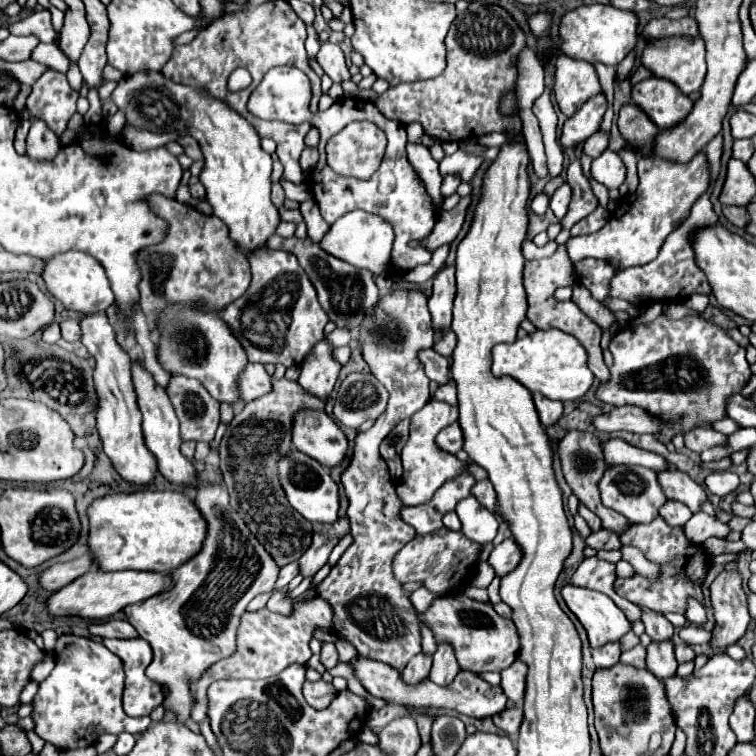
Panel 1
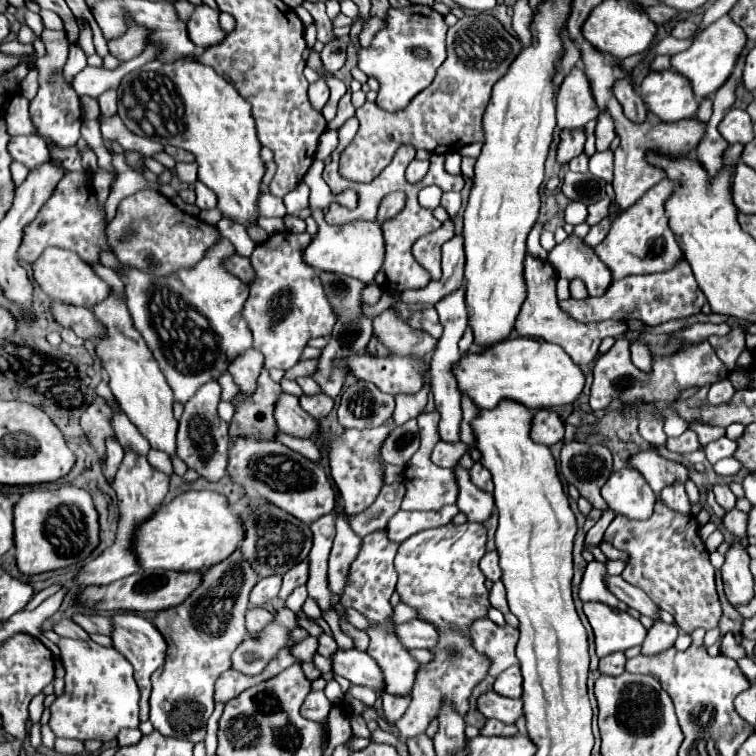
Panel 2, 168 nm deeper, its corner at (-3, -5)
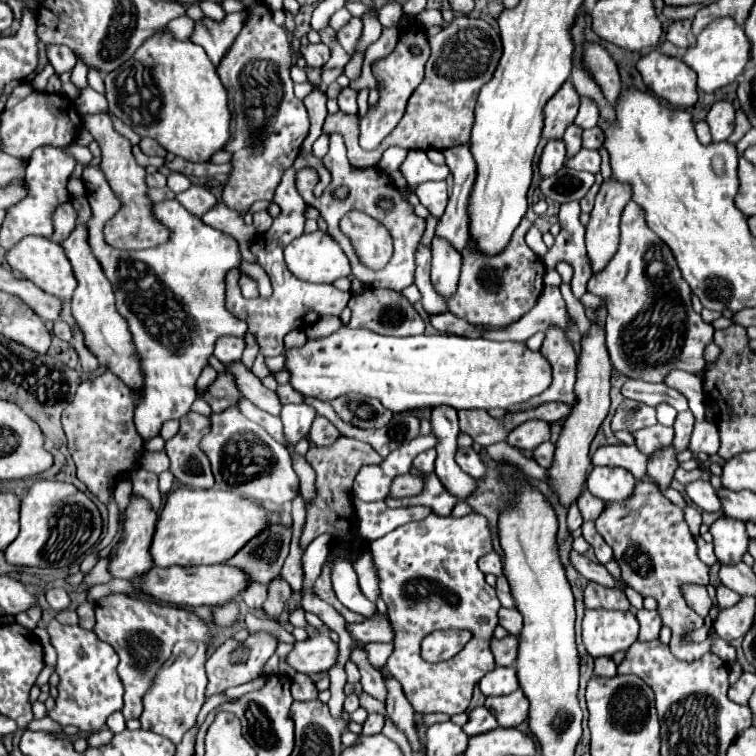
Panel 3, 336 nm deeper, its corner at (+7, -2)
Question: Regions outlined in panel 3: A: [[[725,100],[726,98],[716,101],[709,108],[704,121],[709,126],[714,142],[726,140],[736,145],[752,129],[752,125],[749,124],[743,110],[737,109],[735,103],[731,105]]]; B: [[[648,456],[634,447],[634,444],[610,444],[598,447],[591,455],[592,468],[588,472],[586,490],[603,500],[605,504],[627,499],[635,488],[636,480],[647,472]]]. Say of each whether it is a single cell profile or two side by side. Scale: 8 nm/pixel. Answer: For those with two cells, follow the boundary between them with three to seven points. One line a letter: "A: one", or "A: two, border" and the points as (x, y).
A: two, border (737, 109), (735, 111), (734, 127), (727, 139)
B: two, border (592, 466), (622, 466), (632, 474), (635, 480)

